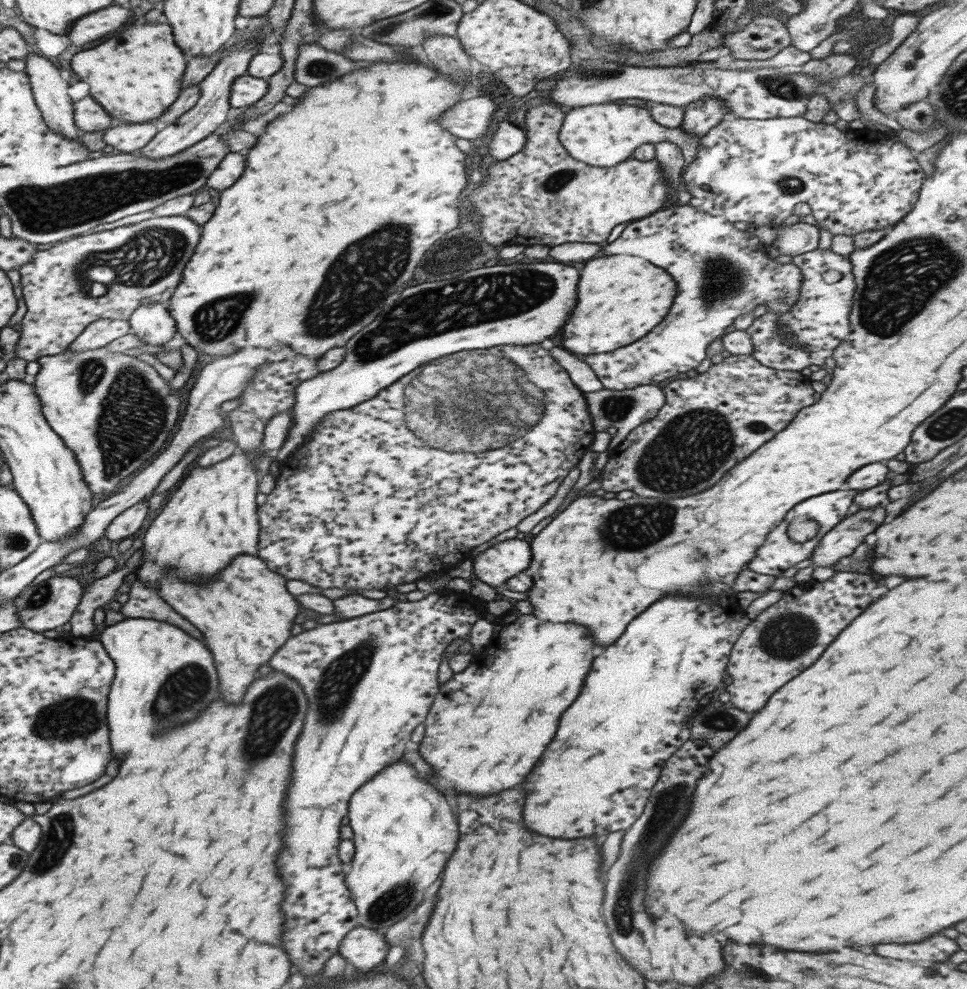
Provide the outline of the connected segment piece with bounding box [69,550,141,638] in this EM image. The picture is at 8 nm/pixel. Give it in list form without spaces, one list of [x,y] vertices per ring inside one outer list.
[[[137,550],[129,560],[127,566],[107,574],[103,578],[95,578],[91,580],[91,586],[87,588],[87,592],[81,598],[81,604],[77,606],[77,610],[73,612],[71,620],[69,620],[69,636],[73,638],[91,638],[95,636],[97,630],[101,630],[99,626],[93,624],[93,610],[101,608],[107,600],[115,600],[115,590],[119,588],[121,580],[129,574],[129,570],[135,570],[141,562],[141,552]]]

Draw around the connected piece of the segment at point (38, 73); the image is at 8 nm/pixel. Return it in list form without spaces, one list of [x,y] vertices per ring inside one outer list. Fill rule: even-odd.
[[[33,52],[27,54],[27,58],[23,60],[25,64],[25,74],[29,76],[29,84],[31,84],[31,92],[33,92],[33,100],[41,112],[41,116],[45,118],[45,124],[59,136],[63,136],[65,140],[77,140],[77,126],[73,122],[73,100],[69,100],[67,96],[67,88],[69,82],[65,78],[65,74],[53,66],[47,58],[37,56]]]

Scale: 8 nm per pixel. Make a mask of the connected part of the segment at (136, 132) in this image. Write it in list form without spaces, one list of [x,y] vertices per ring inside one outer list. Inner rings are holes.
[[[123,124],[105,130],[103,142],[105,146],[115,148],[119,154],[133,154],[135,150],[141,150],[145,144],[149,144],[157,132],[159,130],[155,124]]]

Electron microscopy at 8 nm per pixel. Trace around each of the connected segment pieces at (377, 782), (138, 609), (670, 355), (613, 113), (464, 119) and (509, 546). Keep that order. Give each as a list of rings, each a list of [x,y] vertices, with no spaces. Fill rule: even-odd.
[[[403,758],[387,770],[381,770],[381,774],[375,774],[371,782],[361,786],[361,790],[353,794],[353,798],[349,800],[347,818],[353,830],[355,854],[353,860],[347,864],[347,874],[343,882],[351,892],[353,904],[357,908],[357,926],[383,934],[391,924],[399,922],[409,910],[413,910],[417,902],[421,902],[425,888],[443,870],[443,864],[455,850],[457,822],[451,816],[447,800],[441,798],[441,794],[437,794],[429,786],[429,782],[421,778],[421,774],[415,774]]]
[[[133,580],[131,590],[129,590],[129,600],[123,604],[121,614],[125,618],[159,620],[169,626],[177,626],[179,630],[183,630],[185,634],[189,634],[191,638],[199,640],[205,646],[205,640],[201,638],[199,630],[195,626],[191,626],[187,620],[183,620],[179,614],[175,614],[171,610],[171,606],[165,604],[165,600],[161,600],[159,594],[155,594],[151,588],[145,588],[139,580]]]
[[[691,206],[665,208],[659,212],[653,212],[647,218],[629,222],[629,226],[621,232],[621,236],[601,250],[601,256],[613,256],[613,254],[641,256],[647,262],[663,268],[675,280],[677,294],[663,322],[659,322],[649,334],[645,334],[645,338],[639,338],[637,342],[625,348],[613,350],[609,354],[583,358],[583,362],[587,362],[589,368],[597,374],[597,380],[601,380],[603,390],[629,390],[641,384],[659,384],[679,372],[693,374],[693,370],[705,358],[707,344],[715,338],[721,338],[725,328],[731,326],[739,314],[751,312],[761,302],[767,302],[767,310],[773,310],[779,314],[787,312],[799,298],[801,274],[793,264],[773,262],[767,256],[765,248],[767,246],[759,244],[759,240],[749,232],[739,232],[733,228],[731,222],[705,214]]]
[[[609,102],[599,106],[581,106],[565,114],[563,126],[559,130],[559,144],[569,158],[575,158],[581,164],[593,168],[613,168],[625,160],[633,158],[633,152],[639,146],[657,146],[669,142],[683,152],[683,170],[693,162],[695,140],[683,134],[681,128],[665,128],[653,122],[649,106],[625,106],[621,102]]]
[[[483,94],[479,98],[459,100],[437,118],[437,124],[455,138],[475,140],[475,144],[479,144],[495,108],[497,106]]]
[[[517,538],[497,542],[483,550],[479,556],[471,558],[473,576],[489,586],[501,586],[509,578],[527,570],[529,564],[529,544]]]

